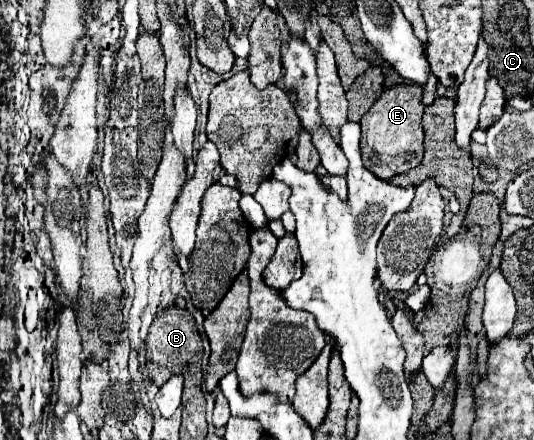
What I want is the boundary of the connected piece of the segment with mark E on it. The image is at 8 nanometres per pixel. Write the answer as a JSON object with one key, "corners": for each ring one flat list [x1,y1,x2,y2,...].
{"corners":[[396,85,386,87,382,97,372,105,372,109,362,117,362,159,364,165,378,175,380,179,388,181,398,173,406,173,414,169,424,155,424,131,422,131,422,95,424,89,420,85]]}

